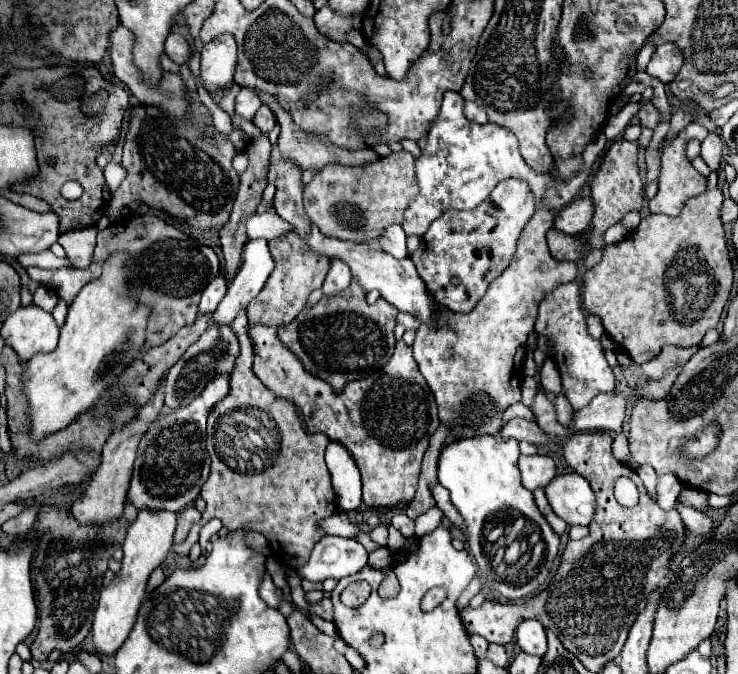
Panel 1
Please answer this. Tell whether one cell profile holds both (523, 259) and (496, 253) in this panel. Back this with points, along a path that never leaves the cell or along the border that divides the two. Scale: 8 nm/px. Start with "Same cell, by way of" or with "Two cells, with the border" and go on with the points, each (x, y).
Two cells, with the border (486, 292), (491, 283), (495, 282), (496, 278), (499, 278), (510, 265), (516, 253), (520, 234), (530, 220)

